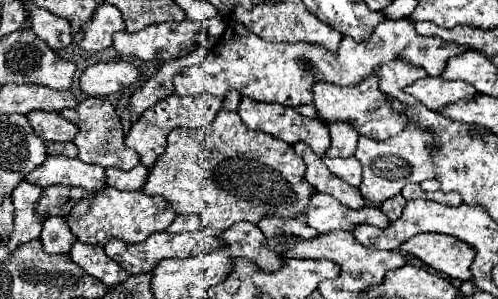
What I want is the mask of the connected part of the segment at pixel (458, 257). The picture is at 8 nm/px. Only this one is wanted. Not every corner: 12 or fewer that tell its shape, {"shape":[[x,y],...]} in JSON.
{"shape":[[448,234],[400,246],[450,278],[472,280],[474,248]]}

